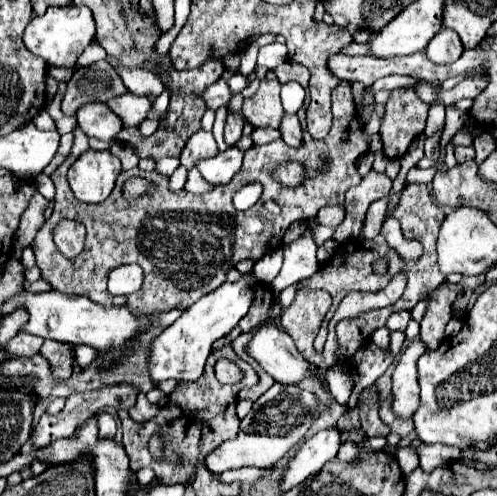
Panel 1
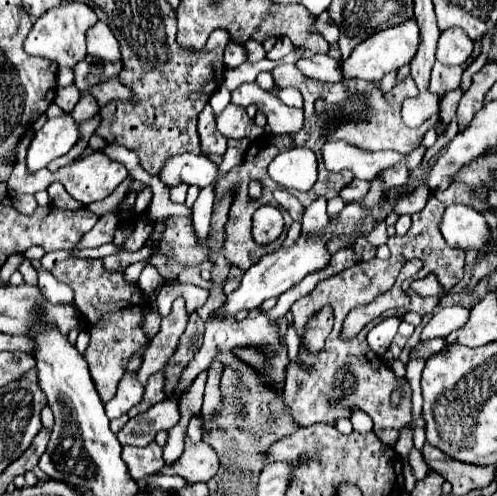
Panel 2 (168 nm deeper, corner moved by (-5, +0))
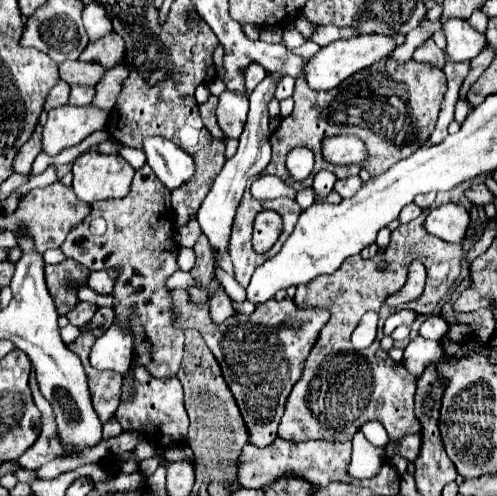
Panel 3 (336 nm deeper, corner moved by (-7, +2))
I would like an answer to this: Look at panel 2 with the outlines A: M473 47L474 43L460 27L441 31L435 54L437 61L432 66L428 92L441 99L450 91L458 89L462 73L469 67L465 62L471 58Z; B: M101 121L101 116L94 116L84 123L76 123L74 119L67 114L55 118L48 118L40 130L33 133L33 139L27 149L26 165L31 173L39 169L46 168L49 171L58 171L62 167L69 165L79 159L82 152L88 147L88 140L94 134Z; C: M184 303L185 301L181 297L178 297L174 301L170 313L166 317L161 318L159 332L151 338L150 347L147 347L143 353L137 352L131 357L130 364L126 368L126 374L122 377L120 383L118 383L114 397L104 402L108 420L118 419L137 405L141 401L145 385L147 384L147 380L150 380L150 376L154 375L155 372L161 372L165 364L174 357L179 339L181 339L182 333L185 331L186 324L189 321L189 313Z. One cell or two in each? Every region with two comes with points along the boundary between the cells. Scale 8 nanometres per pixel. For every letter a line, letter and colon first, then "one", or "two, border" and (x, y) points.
A: two, border (437, 61), (446, 65), (464, 63)
B: two, border (78, 124), (77, 140), (64, 154), (54, 158), (47, 166)
C: two, border (142, 353), (141, 363), (134, 372), (134, 377), (144, 386)

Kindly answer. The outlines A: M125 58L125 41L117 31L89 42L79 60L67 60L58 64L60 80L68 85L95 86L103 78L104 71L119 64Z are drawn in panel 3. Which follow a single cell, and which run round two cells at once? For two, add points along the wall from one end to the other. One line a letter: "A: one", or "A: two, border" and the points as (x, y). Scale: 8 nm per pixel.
A: two, border (79, 60), (95, 62), (105, 69)

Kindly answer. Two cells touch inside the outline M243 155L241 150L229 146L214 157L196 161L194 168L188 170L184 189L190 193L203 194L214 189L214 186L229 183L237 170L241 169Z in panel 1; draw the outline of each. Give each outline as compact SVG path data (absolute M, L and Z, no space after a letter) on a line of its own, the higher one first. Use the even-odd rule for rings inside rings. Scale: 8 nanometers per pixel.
M229 146L226 151L219 152L214 157L196 161L194 168L198 169L207 183L214 186L225 185L241 169L243 155L241 150Z
M197 168L188 170L188 178L184 185L184 189L190 193L203 194L214 189L214 185L207 183Z

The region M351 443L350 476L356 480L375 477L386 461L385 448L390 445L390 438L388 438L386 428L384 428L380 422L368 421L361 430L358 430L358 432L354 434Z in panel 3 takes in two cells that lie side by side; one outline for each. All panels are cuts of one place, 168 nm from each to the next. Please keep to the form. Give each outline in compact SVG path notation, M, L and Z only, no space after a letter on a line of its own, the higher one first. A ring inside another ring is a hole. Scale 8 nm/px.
M368 421L362 428L361 432L369 443L376 447L386 448L390 445L390 438L386 428L380 422Z
M361 430L354 434L351 443L350 476L356 480L375 477L386 461L385 448L369 443Z

